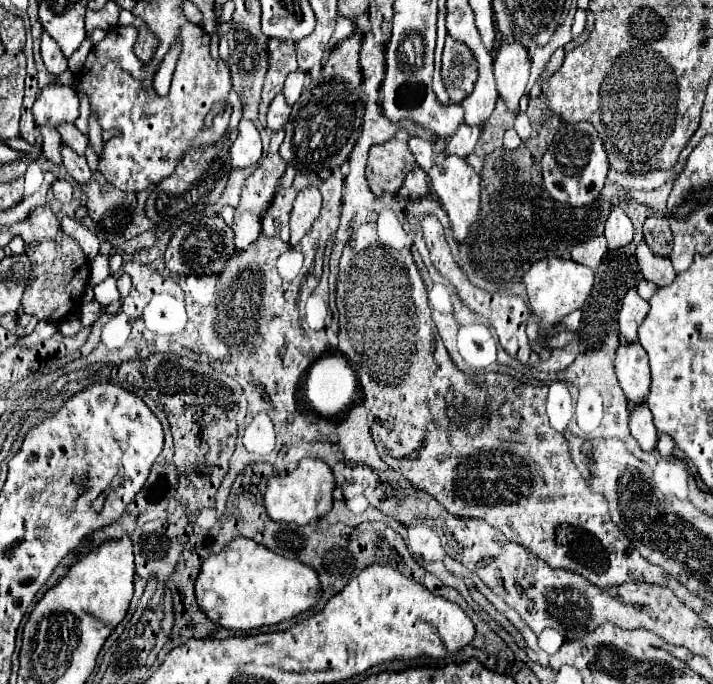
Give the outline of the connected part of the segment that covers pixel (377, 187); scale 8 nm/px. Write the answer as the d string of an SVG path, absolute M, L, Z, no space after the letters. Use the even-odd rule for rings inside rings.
M402 139L374 145L366 163L366 181L374 197L384 197L386 193L396 195L412 165L416 161Z

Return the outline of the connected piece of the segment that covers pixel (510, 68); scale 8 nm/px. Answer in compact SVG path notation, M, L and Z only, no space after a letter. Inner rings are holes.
M502 41L494 59L494 73L500 99L512 113L516 113L530 77L530 57L526 49L518 41Z

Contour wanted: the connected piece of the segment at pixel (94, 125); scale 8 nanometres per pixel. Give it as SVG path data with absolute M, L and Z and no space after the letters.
M91 111L88 129L90 146L94 150L98 158L100 158L100 154L103 148L102 129L96 121L93 111Z

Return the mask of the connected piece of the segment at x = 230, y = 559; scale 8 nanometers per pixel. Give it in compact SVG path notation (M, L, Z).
M236 537L226 545L224 551L220 551L214 557L208 557L202 563L202 571L196 579L196 601L204 615L220 623L224 629L258 629L266 625L278 625L286 619L294 619L306 611L310 611L320 599L320 579L316 577L316 571L310 565L304 565L294 559L280 557L266 549L264 545L258 545L252 539Z

